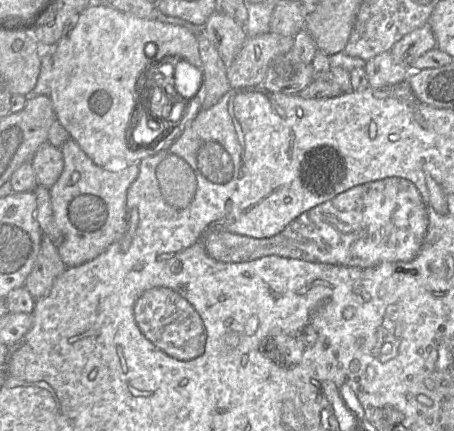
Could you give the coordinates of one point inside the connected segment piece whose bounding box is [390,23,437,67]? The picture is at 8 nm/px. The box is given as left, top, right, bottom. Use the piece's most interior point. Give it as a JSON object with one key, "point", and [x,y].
{"point":[411,46]}

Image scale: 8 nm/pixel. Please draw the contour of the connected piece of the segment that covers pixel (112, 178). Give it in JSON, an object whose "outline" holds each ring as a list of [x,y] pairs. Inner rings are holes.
{"outline":[[[72,138],[60,149],[64,158],[63,172],[49,193],[53,218],[60,231],[57,249],[67,268],[93,260],[123,237],[128,227],[127,191],[139,175],[139,164],[128,165],[125,160],[115,158],[108,163],[114,169],[105,170],[96,165]]]}

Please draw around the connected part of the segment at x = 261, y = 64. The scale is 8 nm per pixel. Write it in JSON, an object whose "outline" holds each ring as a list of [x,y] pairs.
{"outline":[[[273,32],[248,37],[226,69],[231,88],[261,86],[270,61],[292,50],[293,45],[294,37]]]}

